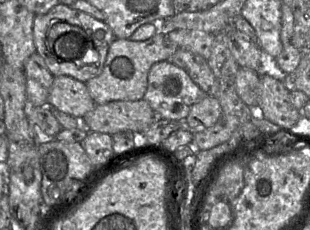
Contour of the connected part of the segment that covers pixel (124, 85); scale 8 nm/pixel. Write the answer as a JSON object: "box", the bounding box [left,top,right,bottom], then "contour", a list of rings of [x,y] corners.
{"box":[85,29,213,105],"contour":[[[175,29],[168,33],[158,31],[144,41],[115,39],[108,49],[101,74],[85,84],[96,105],[104,105],[112,101],[141,100],[147,89],[148,73],[152,65],[160,61],[168,61],[178,49],[188,50],[207,60],[211,54],[212,45],[213,34],[185,29]]]}

